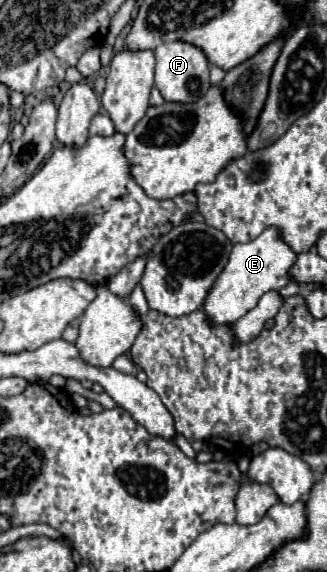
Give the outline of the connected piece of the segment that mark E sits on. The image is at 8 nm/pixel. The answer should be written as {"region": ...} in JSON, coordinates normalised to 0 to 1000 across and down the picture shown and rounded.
{"region":[[[813,399],[783,420],[752,427],[716,427],[703,455],[679,479],[661,486],[654,500],[642,503],[618,542],[648,570],[709,570],[722,566],[752,545],[765,545],[795,517],[807,517],[826,507],[869,503],[887,486],[881,472],[893,458],[905,455],[905,444],[856,420],[856,409],[844,399]]]}

